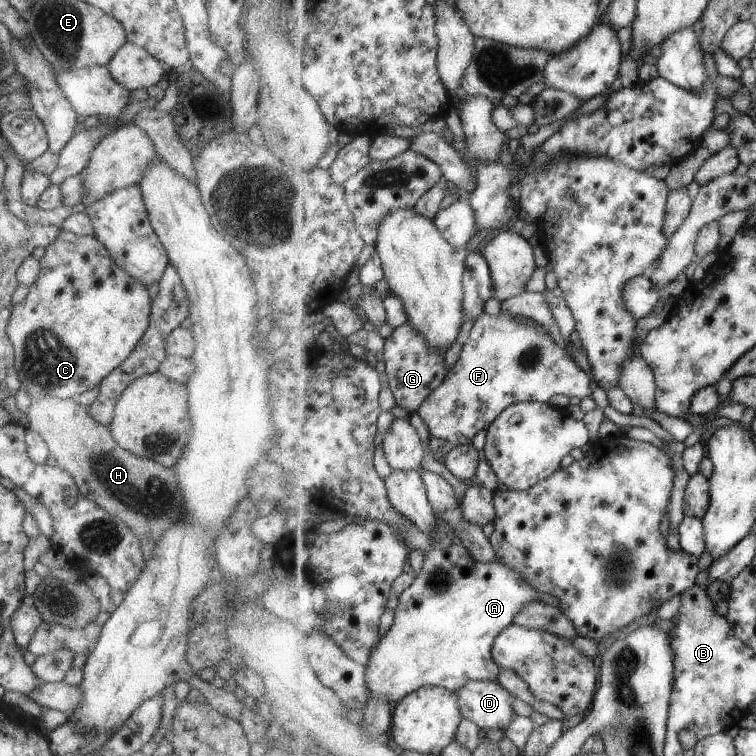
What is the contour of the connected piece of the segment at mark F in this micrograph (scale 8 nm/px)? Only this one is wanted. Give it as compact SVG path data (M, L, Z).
M485 312L476 320L458 362L448 373L448 378L428 397L420 407L419 414L429 426L431 436L454 446L462 446L473 444L474 438L484 428L488 430L502 412L513 404L527 401L548 403L554 396L578 396L582 399L592 396L592 392L594 390L590 376L568 354L568 350L556 342L556 338L548 332L548 326L524 326L520 322L520 316L515 316L512 312L499 315Z

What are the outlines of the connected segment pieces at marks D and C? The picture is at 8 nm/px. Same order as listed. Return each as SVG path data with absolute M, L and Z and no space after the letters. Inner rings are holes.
M470 680L460 690L456 690L456 694L464 718L474 720L482 730L505 730L516 718L516 695L498 681Z
M60 228L60 234L58 234L52 244L46 247L45 254L39 262L41 268L38 278L30 286L27 298L13 307L7 326L7 335L15 350L14 366L16 367L16 374L21 384L25 387L24 389L28 390L28 394L32 394L32 396L34 396L34 390L36 390L36 392L48 392L54 398L64 400L76 399L80 394L98 386L106 376L115 368L118 368L132 354L134 347L138 344L138 341L142 338L142 335L150 324L150 292L144 284L140 284L138 280L134 280L128 272L124 272L120 266L116 266L112 262L108 249L95 235L76 235L74 232L68 232L68 230Z

